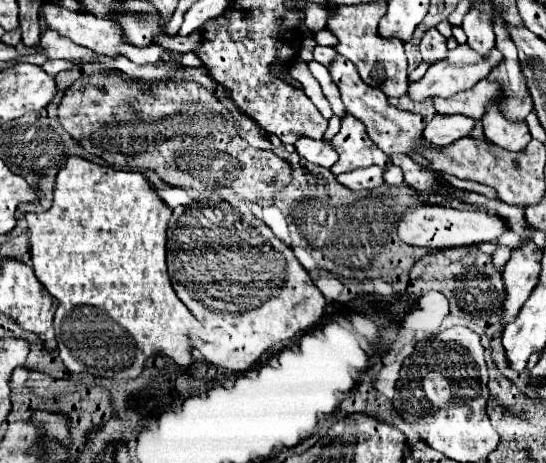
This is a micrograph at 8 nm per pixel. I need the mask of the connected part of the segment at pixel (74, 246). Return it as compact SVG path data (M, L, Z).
M71 156L67 162L65 162L65 166L59 170L59 174L57 174L57 186L55 186L55 198L53 198L53 206L51 206L51 210L47 210L47 212L39 212L39 214L33 214L33 212L29 212L29 214L25 214L25 220L27 220L27 224L29 224L29 238L31 238L31 266L33 266L33 272L35 272L35 276L37 276L37 280L45 286L45 290L53 296L53 298L57 298L57 302L59 302L59 306L57 306L57 312L55 312L55 334L57 334L57 350L59 350L59 356L61 356L61 360L63 360L63 364L65 364L65 368L69 370L69 372L89 372L89 374L97 374L97 376L103 376L103 374L115 374L115 372L121 372L121 370L127 370L127 368L139 368L139 374L143 372L143 368L145 368L145 362L149 360L149 358L153 358L153 356L169 356L171 360L175 360L179 366L185 366L185 368L191 368L193 366L193 342L191 342L191 338L200 338L205 342L209 342L203 339L203 326L199 322L197 322L197 318L187 310L187 306L177 298L177 294L175 294L175 290L171 288L171 282L169 282L169 274L167 274L167 264L165 264L165 240L167 240L167 236L165 236L165 232L167 232L167 220L171 218L171 210L163 204L163 200L155 194L155 190L149 186L149 182L147 182L147 178L143 176L143 174L139 174L139 172L125 172L125 170L113 170L113 168L109 168L109 166L99 166L99 164L93 164L93 162L87 162L87 160L83 160L83 158L75 158L75 156Z

